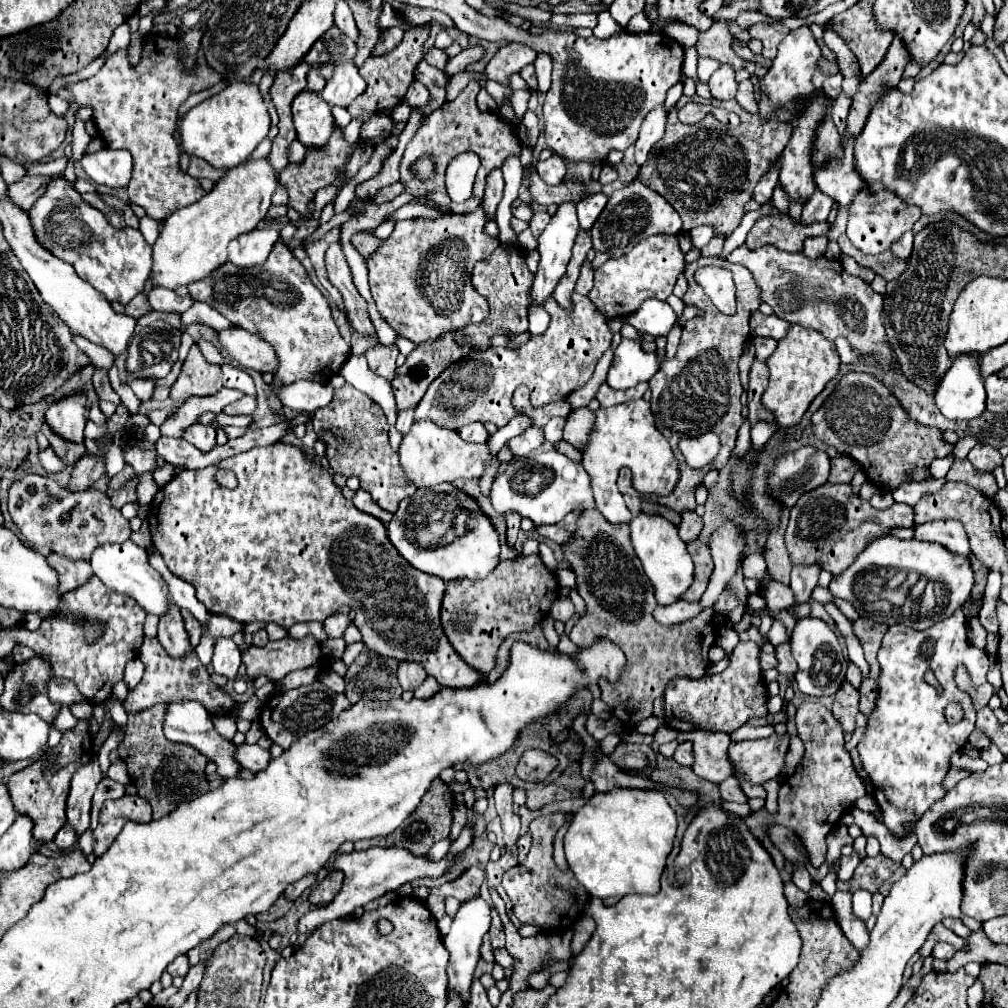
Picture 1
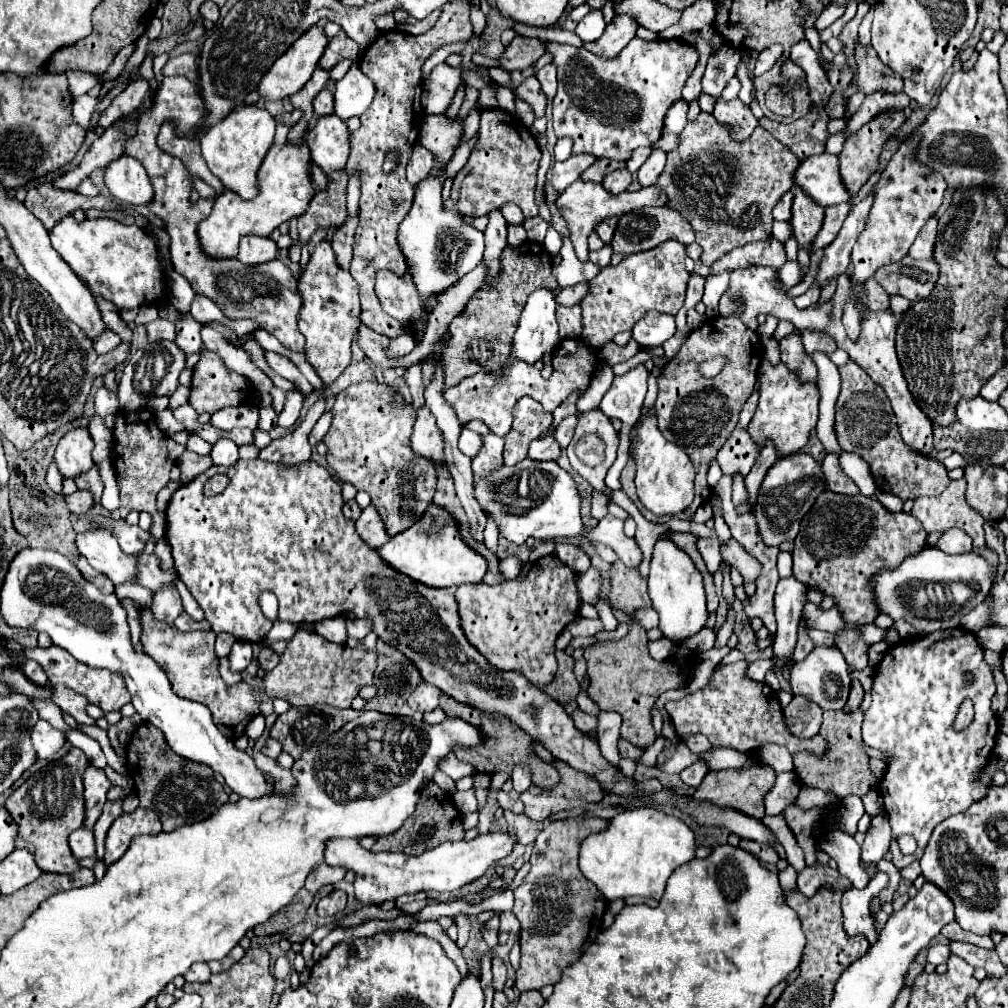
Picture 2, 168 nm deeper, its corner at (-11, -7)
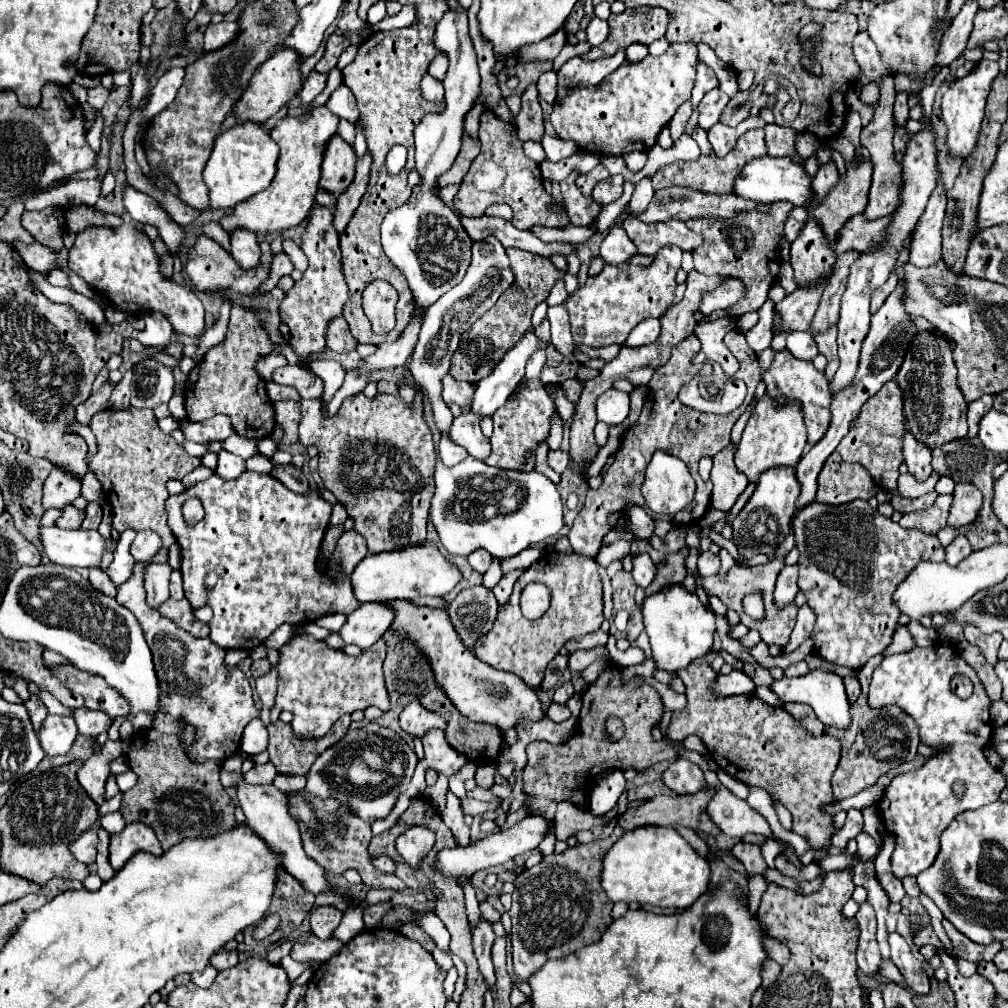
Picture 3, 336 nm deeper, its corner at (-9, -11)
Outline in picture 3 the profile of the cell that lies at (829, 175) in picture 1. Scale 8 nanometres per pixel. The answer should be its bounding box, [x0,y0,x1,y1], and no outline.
[734,156,812,206]

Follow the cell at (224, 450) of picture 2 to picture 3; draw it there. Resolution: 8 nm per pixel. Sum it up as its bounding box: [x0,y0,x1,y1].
[216,450,246,480]

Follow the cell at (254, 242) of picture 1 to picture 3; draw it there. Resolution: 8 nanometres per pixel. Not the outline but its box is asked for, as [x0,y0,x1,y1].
[230,228,260,268]

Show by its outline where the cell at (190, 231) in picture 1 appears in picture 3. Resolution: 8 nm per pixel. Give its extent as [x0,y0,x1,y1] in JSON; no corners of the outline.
[222,106,340,234]

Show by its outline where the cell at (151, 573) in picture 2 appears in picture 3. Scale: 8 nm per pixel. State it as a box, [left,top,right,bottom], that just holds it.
[104,530,136,586]

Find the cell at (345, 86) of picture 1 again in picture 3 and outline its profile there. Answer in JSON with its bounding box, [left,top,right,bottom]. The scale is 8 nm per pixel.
[326,86,360,124]

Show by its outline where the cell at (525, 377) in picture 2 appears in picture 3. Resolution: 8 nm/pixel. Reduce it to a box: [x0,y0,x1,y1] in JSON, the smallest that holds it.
[442,374,474,406]

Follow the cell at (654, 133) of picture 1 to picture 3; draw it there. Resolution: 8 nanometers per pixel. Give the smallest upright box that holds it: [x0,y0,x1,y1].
[630,178,654,214]

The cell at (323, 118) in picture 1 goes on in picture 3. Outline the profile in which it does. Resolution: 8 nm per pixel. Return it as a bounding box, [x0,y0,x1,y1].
[320,134,356,196]

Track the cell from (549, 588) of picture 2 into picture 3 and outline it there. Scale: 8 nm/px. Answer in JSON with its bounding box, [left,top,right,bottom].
[474,552,602,688]

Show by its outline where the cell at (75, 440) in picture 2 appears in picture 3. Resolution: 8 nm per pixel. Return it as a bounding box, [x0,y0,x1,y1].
[42,468,80,510]

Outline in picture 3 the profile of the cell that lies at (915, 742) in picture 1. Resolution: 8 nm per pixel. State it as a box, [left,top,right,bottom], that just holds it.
[868,644,1006,876]

